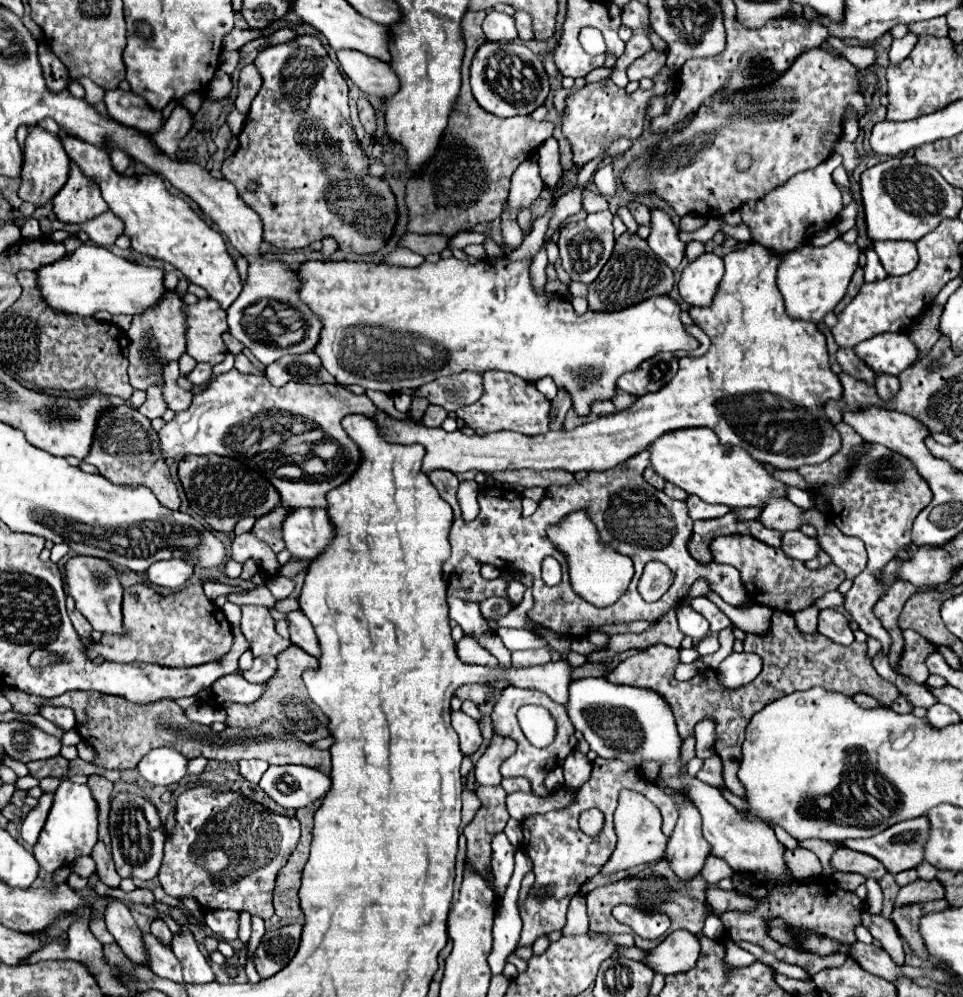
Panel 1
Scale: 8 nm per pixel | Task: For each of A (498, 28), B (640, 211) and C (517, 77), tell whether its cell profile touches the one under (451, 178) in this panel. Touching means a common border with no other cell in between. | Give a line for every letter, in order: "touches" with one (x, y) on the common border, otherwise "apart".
A: touches (482, 28)
B: apart
C: touches (477, 101)

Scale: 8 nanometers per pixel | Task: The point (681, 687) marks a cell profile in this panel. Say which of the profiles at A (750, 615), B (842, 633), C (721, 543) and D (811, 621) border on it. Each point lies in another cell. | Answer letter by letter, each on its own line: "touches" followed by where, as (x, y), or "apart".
A: touches (767, 629)
B: touches (834, 640)
C: touches (783, 610)
D: touches (799, 629)

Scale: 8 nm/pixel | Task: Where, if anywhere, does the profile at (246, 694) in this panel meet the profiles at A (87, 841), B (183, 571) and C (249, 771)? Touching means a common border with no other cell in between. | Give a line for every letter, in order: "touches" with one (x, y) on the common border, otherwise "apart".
A: apart
B: apart
C: apart

